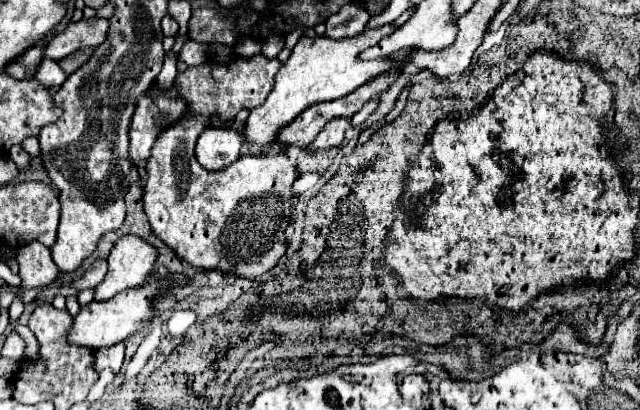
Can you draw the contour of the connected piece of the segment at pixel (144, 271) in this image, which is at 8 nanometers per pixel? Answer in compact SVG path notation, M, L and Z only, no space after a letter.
M120 238L108 256L108 272L104 280L96 288L92 288L94 300L110 300L114 294L126 288L142 286L152 272L156 256L156 248L142 238Z

